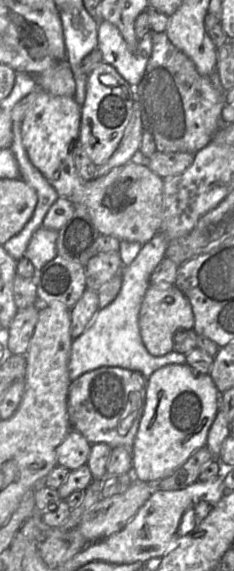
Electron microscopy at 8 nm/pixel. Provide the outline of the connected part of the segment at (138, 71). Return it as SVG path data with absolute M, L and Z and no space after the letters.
M106 20L99 21L97 27L97 48L102 53L103 62L112 65L117 70L117 72L133 87L135 87L143 77L148 59L151 55L153 47L152 33L153 31L151 31L151 33L146 34L142 39L138 39L137 48L134 52L132 52L129 50L128 45L124 40L124 38L122 37L119 29L114 24Z

